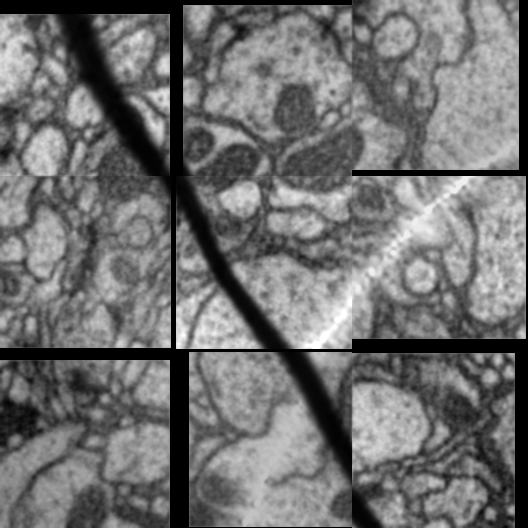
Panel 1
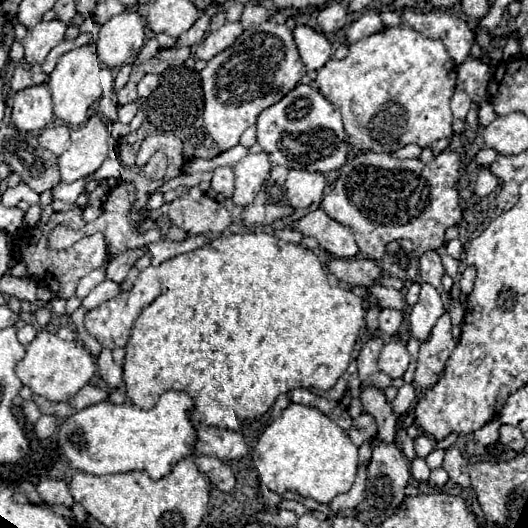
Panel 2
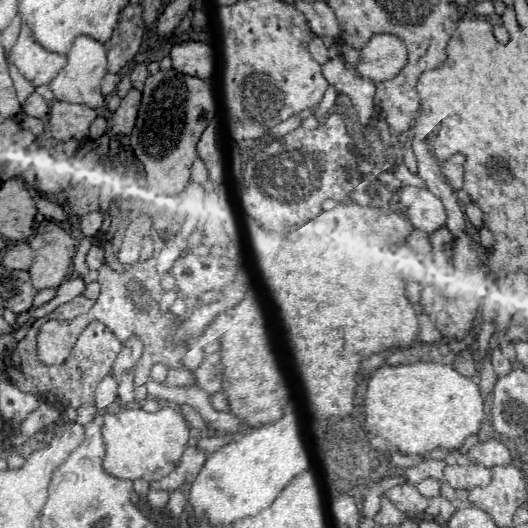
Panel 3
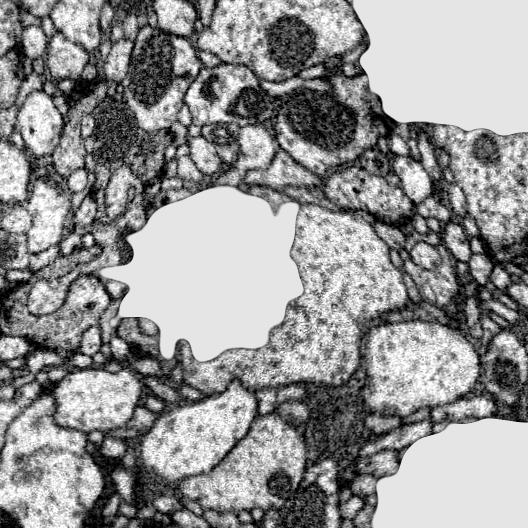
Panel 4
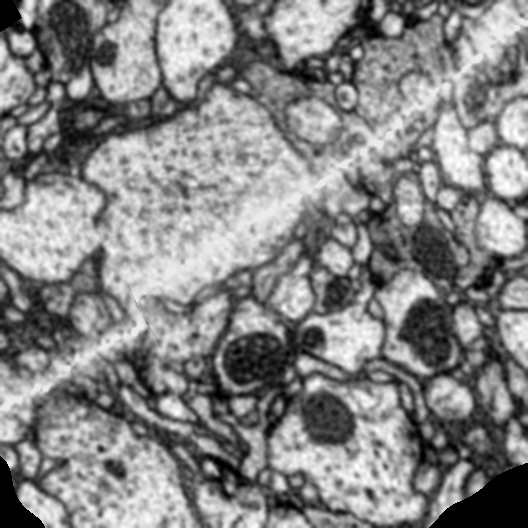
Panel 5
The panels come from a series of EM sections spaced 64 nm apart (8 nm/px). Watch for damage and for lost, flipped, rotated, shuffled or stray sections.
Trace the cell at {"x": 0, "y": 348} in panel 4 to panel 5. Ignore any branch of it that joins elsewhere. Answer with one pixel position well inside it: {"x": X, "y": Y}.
{"x": 390, "y": 24}

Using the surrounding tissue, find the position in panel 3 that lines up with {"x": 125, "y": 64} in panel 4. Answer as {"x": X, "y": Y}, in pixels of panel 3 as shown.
{"x": 135, "y": 114}

